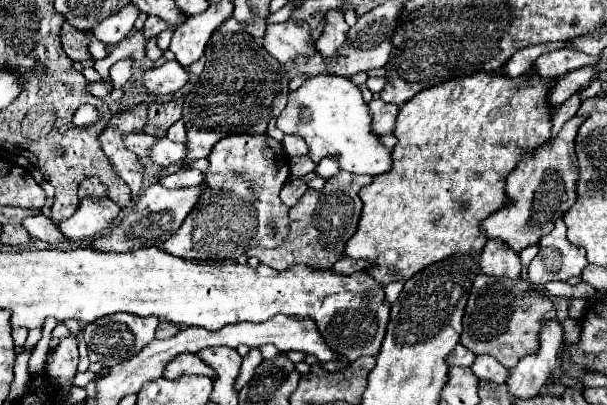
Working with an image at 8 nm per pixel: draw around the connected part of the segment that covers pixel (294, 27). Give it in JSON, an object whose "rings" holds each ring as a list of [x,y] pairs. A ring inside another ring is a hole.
{"rings":[[[287,21],[287,23],[267,25],[263,47],[279,63],[293,61],[297,55],[311,57],[315,53],[315,45],[309,41],[309,25],[305,21]]]}

